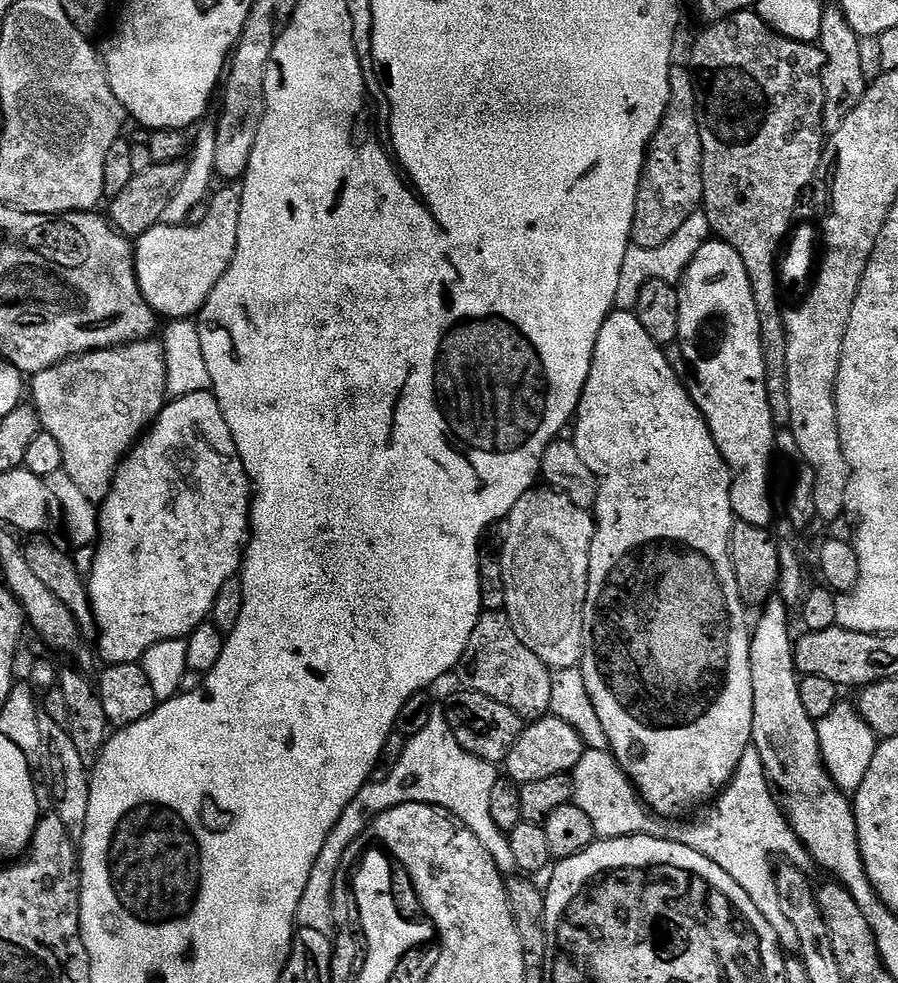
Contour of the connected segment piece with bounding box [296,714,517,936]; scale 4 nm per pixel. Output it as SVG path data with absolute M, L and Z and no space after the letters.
M434 714L430 722L422 729L422 734L411 737L405 746L405 752L394 767L393 773L386 782L367 783L342 810L342 818L330 830L330 838L322 845L318 853L318 862L314 862L314 870L310 870L310 882L306 882L306 890L298 902L296 922L300 928L318 930L318 934L328 936L336 928L332 895L334 894L334 876L338 873L342 856L351 844L361 839L368 830L368 825L380 813L394 806L403 804L433 804L436 808L445 808L451 812L460 823L476 835L478 842L490 850L498 870L502 874L512 874L517 871L514 854L510 851L507 835L494 826L494 818L490 814L490 793L494 791L494 782L498 779L497 765L479 760L458 746L458 738L448 725L448 717L444 714Z

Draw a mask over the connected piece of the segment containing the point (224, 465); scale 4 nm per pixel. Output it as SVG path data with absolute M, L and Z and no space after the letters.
M211 391L169 399L152 427L133 444L131 452L118 466L116 476L112 479L112 487L108 490L108 496L98 508L100 539L94 548L96 557L92 560L92 573L87 573L86 583L88 597L92 603L92 613L96 618L100 656L104 659L105 665L135 664L143 658L146 650L150 650L150 646L167 640L185 639L199 624L205 623L211 617L214 598L218 598L218 590L222 590L222 586L226 586L226 582L241 571L244 549L250 535L250 501L253 495L252 482L242 466L238 446L234 446L234 434L230 434L230 426L226 426L222 406L218 406Z

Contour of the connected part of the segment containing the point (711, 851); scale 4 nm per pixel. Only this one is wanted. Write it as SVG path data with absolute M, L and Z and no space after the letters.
M749 746L742 754L742 762L738 762L738 770L733 774L731 782L725 786L724 791L715 797L715 804L716 808L710 809L697 824L688 824L684 829L676 828L670 832L671 839L679 840L680 843L690 846L690 850L698 850L698 854L702 854L706 858L710 858L710 862L722 866L722 870L726 870L726 874L730 874L730 878L734 878L734 882L738 882L738 886L742 886L742 890L746 890L746 894L750 894L750 902L754 902L754 906L758 906L762 918L766 918L766 922L770 922L776 939L780 941L781 949L799 949L798 934L794 934L794 926L790 926L790 922L786 922L786 914L782 914L782 906L778 906L778 890L776 889L776 874L772 856L780 856L776 858L783 858L803 869L809 867L810 857L804 845L800 843L800 839L794 834L792 827L789 826L788 819L780 811L780 805L768 787L762 758L756 748Z

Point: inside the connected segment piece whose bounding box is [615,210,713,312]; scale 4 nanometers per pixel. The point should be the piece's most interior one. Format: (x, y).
(669, 262)

